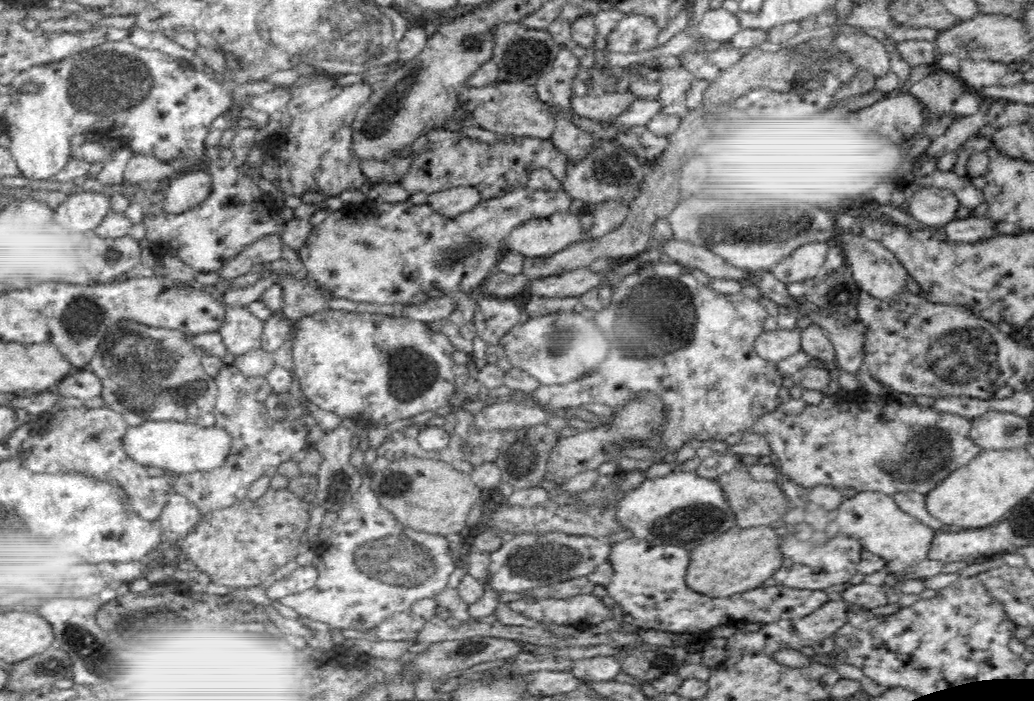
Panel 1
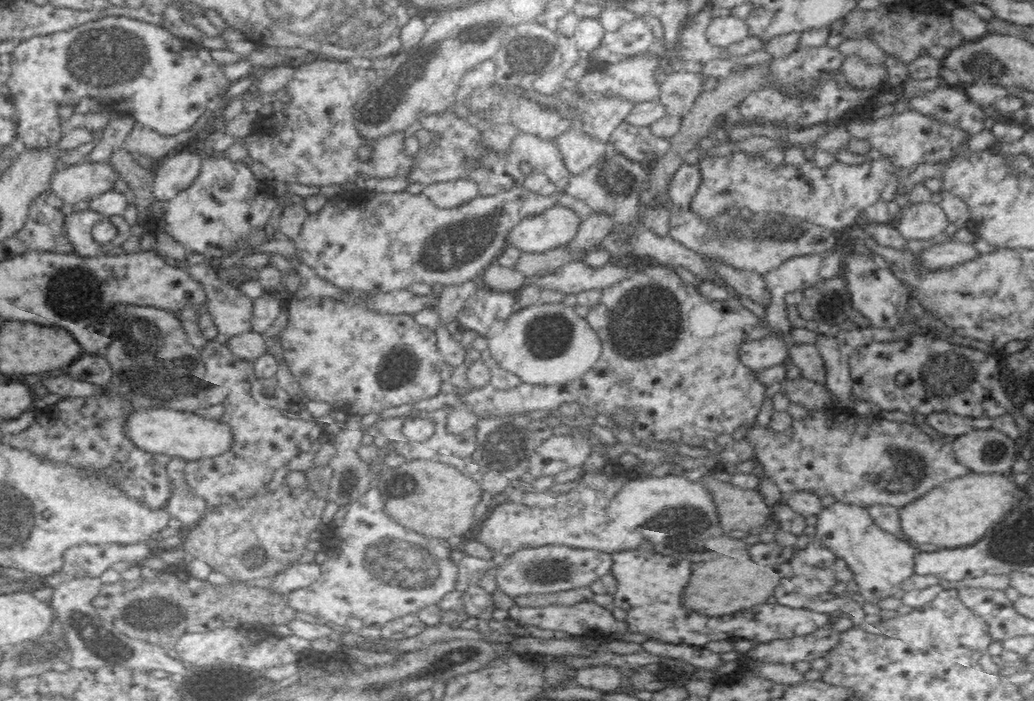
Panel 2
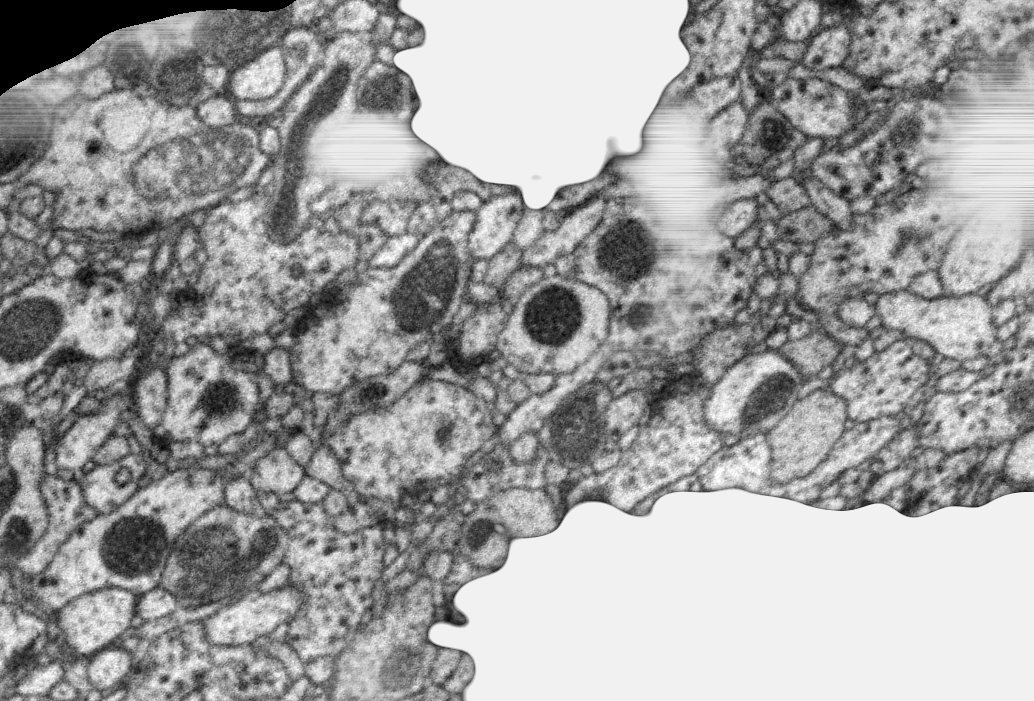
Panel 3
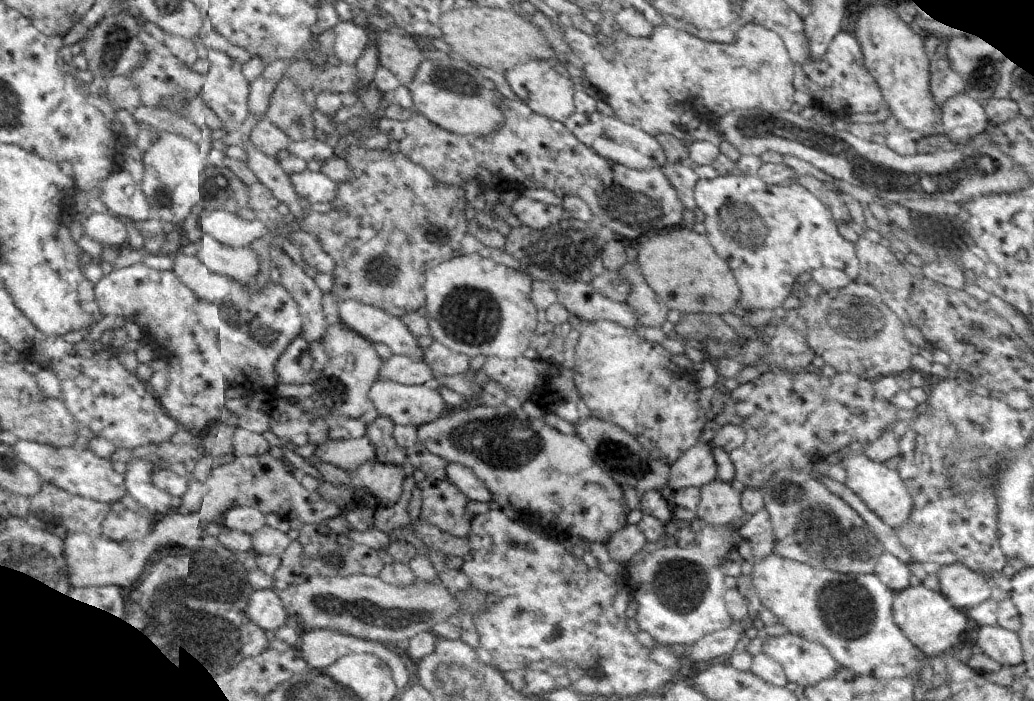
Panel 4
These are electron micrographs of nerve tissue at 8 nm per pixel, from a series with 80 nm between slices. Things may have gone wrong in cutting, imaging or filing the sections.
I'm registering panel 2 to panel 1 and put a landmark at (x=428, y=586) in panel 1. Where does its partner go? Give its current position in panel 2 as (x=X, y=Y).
(x=430, y=587)

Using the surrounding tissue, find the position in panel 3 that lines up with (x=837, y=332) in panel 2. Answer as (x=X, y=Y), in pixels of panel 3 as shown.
(x=789, y=156)

